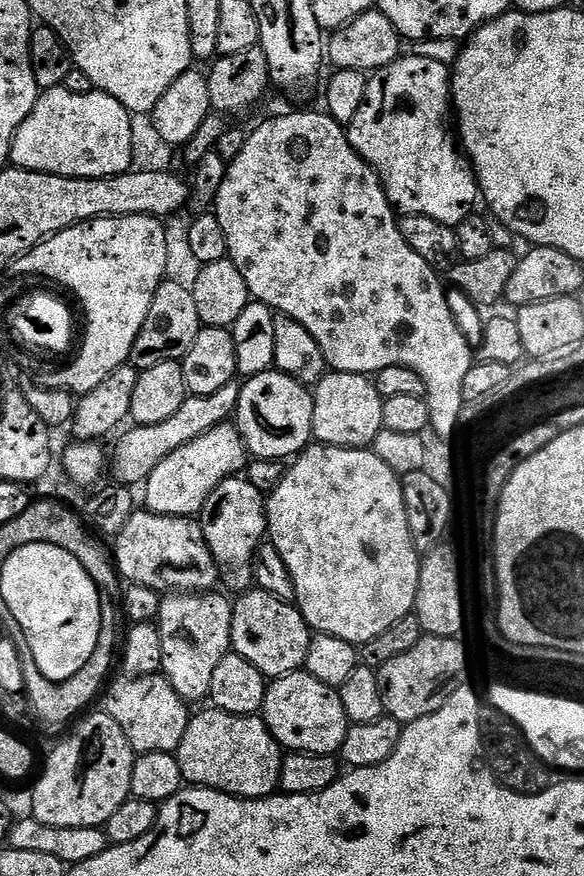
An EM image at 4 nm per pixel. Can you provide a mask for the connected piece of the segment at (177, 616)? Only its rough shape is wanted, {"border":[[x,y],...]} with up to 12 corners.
{"border":[[227,595],[160,602],[162,674],[209,699],[232,648]]}

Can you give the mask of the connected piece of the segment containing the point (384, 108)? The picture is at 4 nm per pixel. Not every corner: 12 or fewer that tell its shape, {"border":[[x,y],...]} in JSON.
{"border":[[401,55],[346,126],[397,213],[461,224],[480,185],[449,65]]}

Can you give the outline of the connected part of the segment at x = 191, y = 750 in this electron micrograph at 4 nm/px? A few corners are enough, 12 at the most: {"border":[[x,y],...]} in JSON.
{"border":[[209,707],[175,750],[185,781],[246,800],[280,788],[259,715]]}

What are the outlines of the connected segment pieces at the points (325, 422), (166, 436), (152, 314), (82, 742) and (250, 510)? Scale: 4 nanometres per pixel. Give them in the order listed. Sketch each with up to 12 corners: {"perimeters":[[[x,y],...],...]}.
{"perimeters":[[[329,371],[312,392],[312,439],[368,448],[385,397],[368,376]],[[240,384],[189,395],[116,444],[115,479],[143,485],[162,458],[235,413]],[[165,279],[132,367],[183,361],[201,327],[191,287]],[[107,712],[49,754],[31,815],[99,828],[132,796],[137,753]],[[223,480],[198,517],[219,579],[253,587],[265,493]]]}

